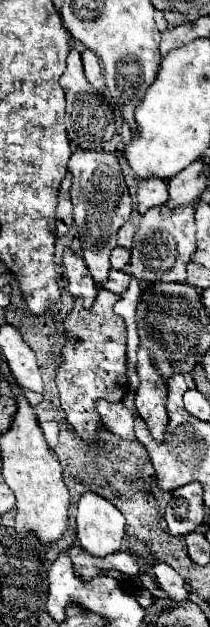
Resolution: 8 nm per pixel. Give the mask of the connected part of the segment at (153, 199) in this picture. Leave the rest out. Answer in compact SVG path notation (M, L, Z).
M147 179L147 181L139 181L139 189L137 189L137 199L139 199L139 213L143 215L147 209L159 207L167 201L167 183L163 179Z

